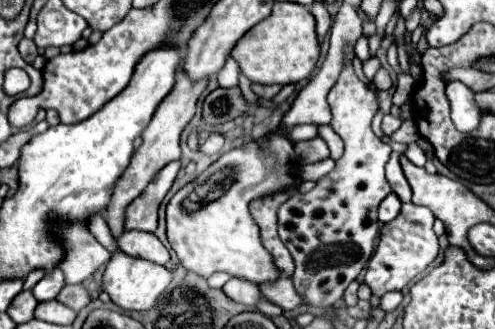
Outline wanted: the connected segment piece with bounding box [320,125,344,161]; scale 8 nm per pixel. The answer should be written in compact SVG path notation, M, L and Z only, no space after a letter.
M322 125L322 127L320 127L320 137L328 143L328 147L330 147L330 157L332 157L334 161L338 161L344 153L344 143L342 139L332 131L330 125Z

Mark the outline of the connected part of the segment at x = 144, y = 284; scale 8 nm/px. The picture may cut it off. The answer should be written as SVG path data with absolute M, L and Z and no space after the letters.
M114 251L102 275L102 291L106 291L110 299L126 311L132 311L132 309L146 311L148 307L152 307L152 303L156 303L164 287L170 283L170 277L172 277L170 271L166 271L162 265L156 265L138 257L130 257L122 251Z

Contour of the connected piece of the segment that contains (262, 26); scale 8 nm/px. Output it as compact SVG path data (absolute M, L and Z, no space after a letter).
M274 3L274 9L268 19L260 21L248 35L236 43L232 57L238 61L240 71L252 83L298 83L308 79L320 55L320 45L314 31L314 17L308 7L298 3Z

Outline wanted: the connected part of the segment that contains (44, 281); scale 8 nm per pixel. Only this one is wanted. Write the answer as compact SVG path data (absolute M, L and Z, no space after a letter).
M52 269L52 271L46 271L46 275L34 285L32 293L36 295L38 301L50 301L50 299L54 299L60 293L62 287L64 287L62 271Z

